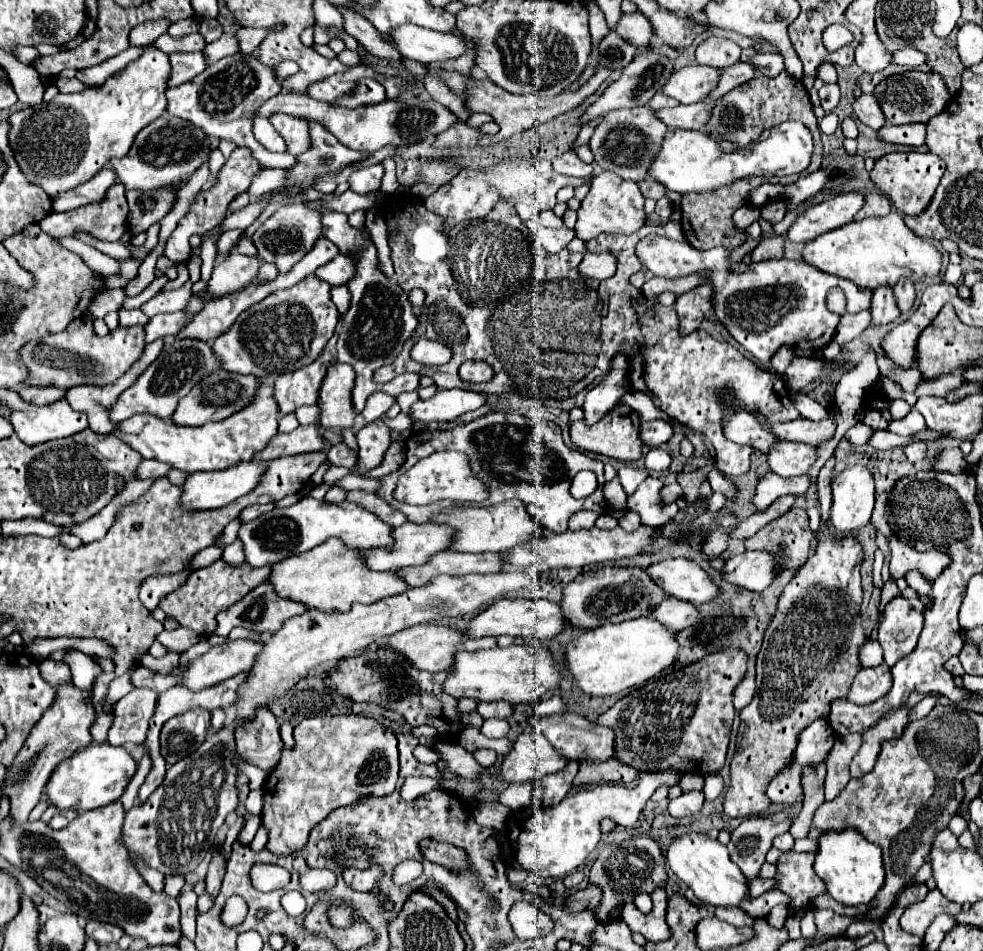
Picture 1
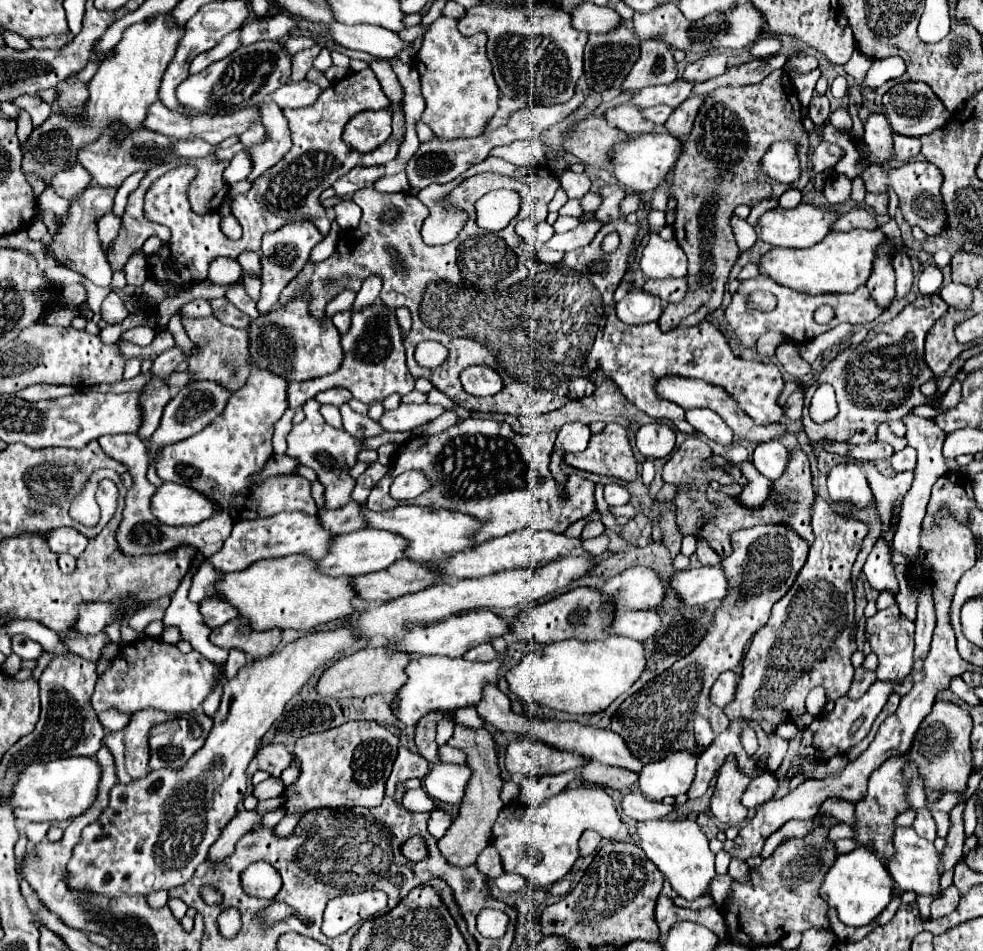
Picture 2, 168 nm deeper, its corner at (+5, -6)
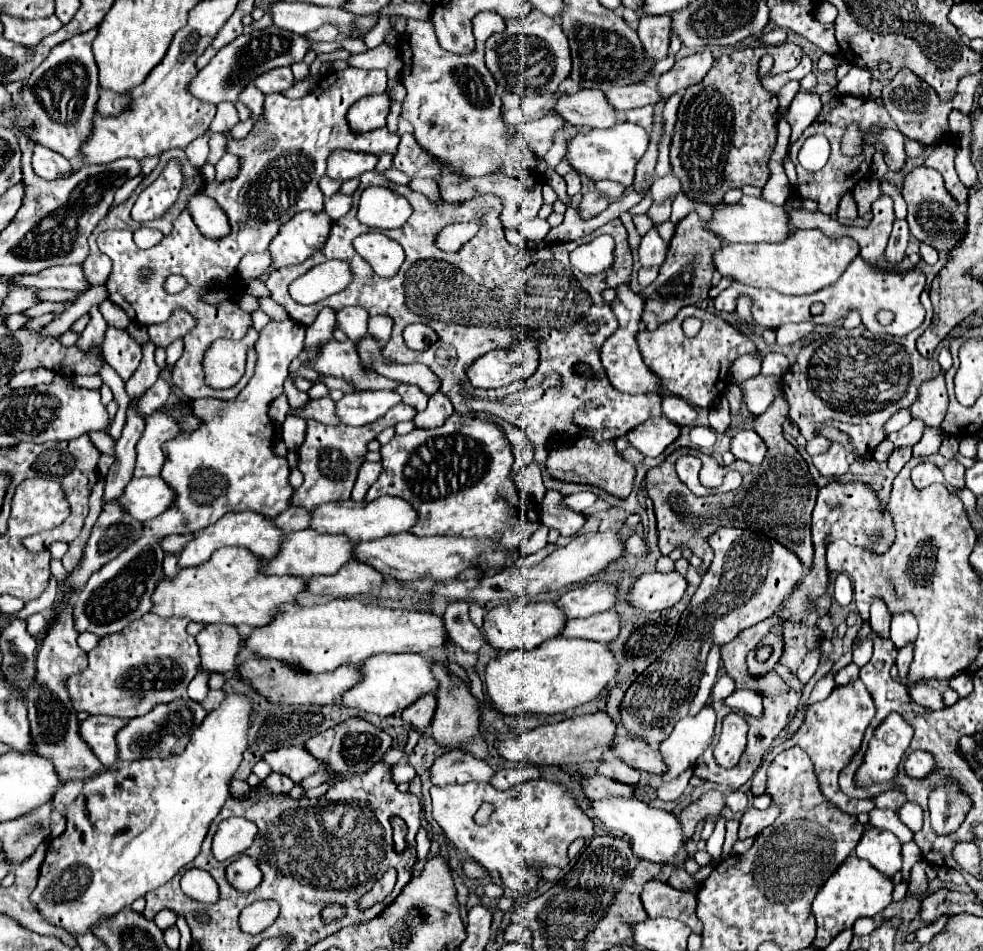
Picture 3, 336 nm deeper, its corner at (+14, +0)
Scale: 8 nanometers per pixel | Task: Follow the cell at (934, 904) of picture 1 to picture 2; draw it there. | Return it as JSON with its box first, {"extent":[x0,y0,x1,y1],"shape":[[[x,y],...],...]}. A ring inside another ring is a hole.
{"extent":[931,885,961,919],"shape":[[[951,885],[949,889],[945,889],[945,893],[939,899],[935,899],[931,903],[931,915],[937,919],[937,917],[943,917],[943,915],[953,913],[953,909],[957,909],[957,905],[959,905],[959,897],[961,895],[959,895],[957,887]]]}

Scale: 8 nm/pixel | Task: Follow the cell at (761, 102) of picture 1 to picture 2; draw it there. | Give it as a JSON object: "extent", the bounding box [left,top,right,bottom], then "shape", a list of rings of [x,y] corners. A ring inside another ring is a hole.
{"extent":[659,69,811,331],"shape":[[[783,69],[773,71],[757,85],[719,87],[701,105],[691,137],[685,143],[685,157],[677,163],[673,185],[669,189],[669,197],[677,201],[673,233],[689,257],[689,291],[681,303],[667,305],[663,309],[659,319],[659,327],[663,331],[671,331],[679,325],[699,325],[709,313],[721,307],[729,271],[739,257],[735,233],[729,223],[735,207],[753,207],[763,199],[777,199],[789,189],[789,185],[781,185],[779,181],[773,181],[771,185],[769,177],[761,177],[757,173],[761,153],[765,153],[765,149],[779,139],[797,141],[801,179],[793,183],[793,189],[801,191],[811,179],[809,133],[801,123],[801,103],[797,91]]]}

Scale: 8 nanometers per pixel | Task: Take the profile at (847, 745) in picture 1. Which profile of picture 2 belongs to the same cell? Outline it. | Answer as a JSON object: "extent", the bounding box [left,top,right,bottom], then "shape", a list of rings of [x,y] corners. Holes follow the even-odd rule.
{"extent":[821,797,853,823],"shape":[[[831,797],[821,805],[821,813],[829,813],[835,819],[841,819],[843,823],[853,823],[853,803],[839,799],[839,797]]]}

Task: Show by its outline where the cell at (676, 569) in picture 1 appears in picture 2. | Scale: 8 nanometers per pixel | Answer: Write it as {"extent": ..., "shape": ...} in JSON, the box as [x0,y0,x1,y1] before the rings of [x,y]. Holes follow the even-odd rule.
{"extent":[603,567,665,609],"shape":[[[633,567],[609,579],[603,593],[615,597],[617,609],[657,609],[665,599],[665,585],[661,575],[649,567]]]}

